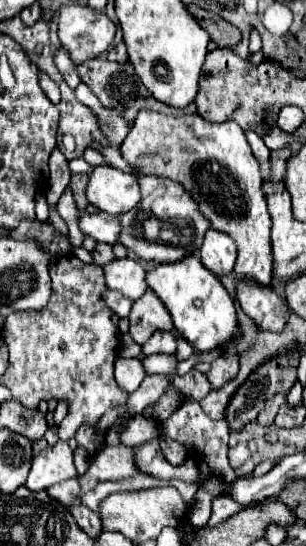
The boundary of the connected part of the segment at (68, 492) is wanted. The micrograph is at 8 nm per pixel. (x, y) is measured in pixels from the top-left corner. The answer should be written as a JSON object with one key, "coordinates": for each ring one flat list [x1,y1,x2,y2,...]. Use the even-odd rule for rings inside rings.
{"coordinates":[[72,478,72,480,64,480,62,484,54,484,50,488,46,488,46,494,56,500,58,504,70,508,76,500,78,500,78,494,80,494,80,486,78,486,78,480]]}

